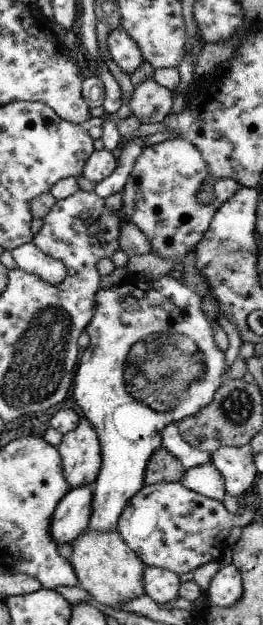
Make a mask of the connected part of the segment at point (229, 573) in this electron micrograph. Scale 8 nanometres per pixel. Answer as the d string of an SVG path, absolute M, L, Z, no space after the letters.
M234 565L221 568L207 590L210 605L231 608L244 597L243 576Z

